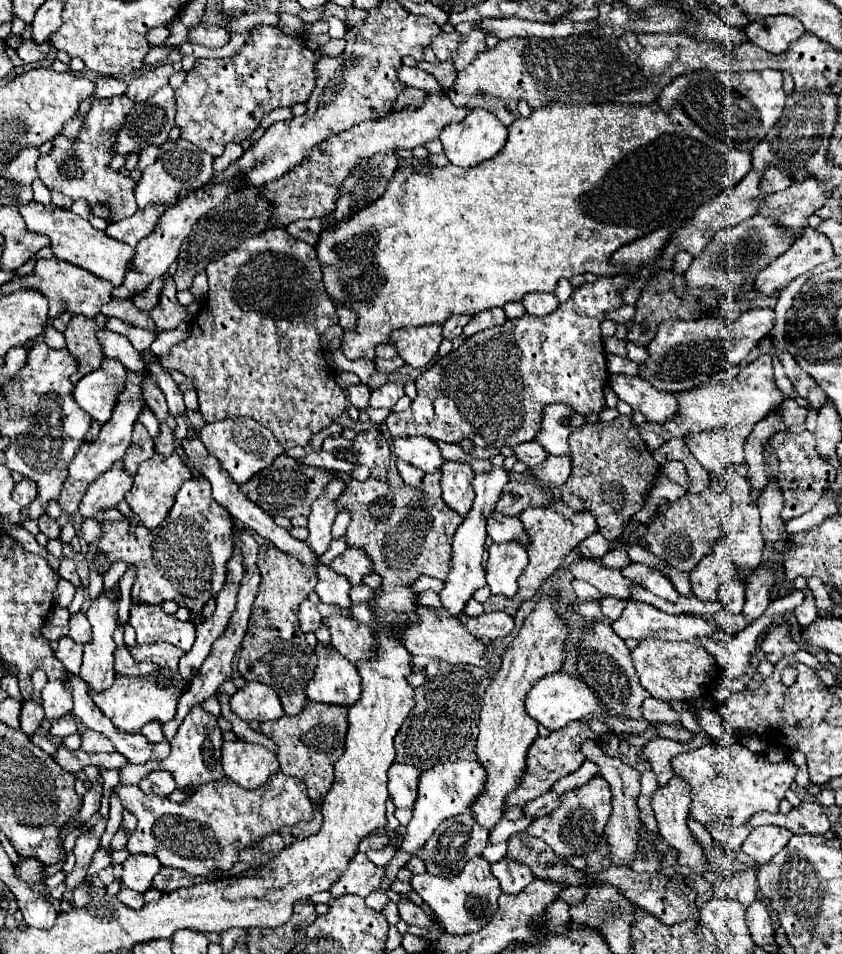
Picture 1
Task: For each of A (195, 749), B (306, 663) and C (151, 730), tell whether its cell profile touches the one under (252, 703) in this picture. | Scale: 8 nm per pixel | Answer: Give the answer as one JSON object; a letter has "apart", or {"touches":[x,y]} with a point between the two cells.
{"A":"apart","B":{"touches":[273,690]},"C":"apart"}

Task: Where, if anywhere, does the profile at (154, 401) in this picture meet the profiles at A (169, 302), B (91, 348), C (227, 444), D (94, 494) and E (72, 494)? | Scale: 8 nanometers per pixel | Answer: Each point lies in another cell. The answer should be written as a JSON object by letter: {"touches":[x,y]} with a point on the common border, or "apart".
{"A":"apart","B":"apart","C":"apart","D":"apart","E":{"touches":[141,391]}}

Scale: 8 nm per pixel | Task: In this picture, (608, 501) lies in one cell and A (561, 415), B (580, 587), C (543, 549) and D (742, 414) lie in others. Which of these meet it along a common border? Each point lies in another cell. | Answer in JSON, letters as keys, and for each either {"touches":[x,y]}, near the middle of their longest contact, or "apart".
{"A":{"touches":[570,435]},"B":"apart","C":{"touches":[592,515]},"D":{"touches":[649,447]}}

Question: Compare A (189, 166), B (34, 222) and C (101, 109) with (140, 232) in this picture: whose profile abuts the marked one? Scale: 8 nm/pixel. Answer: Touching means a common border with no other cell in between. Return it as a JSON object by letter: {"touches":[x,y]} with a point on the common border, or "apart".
{"A":{"touches":[171,199]},"B":{"touches":[118,240]},"C":{"touches":[124,218]}}

